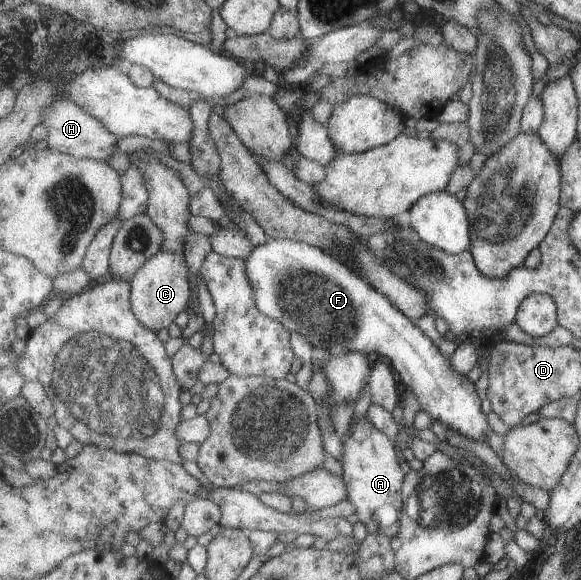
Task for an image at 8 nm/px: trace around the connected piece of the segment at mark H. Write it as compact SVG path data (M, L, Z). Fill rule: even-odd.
M67 98L54 101L47 109L43 122L49 130L48 148L78 158L108 160L118 149L118 135L111 133L106 125L94 115L88 114L76 102Z

